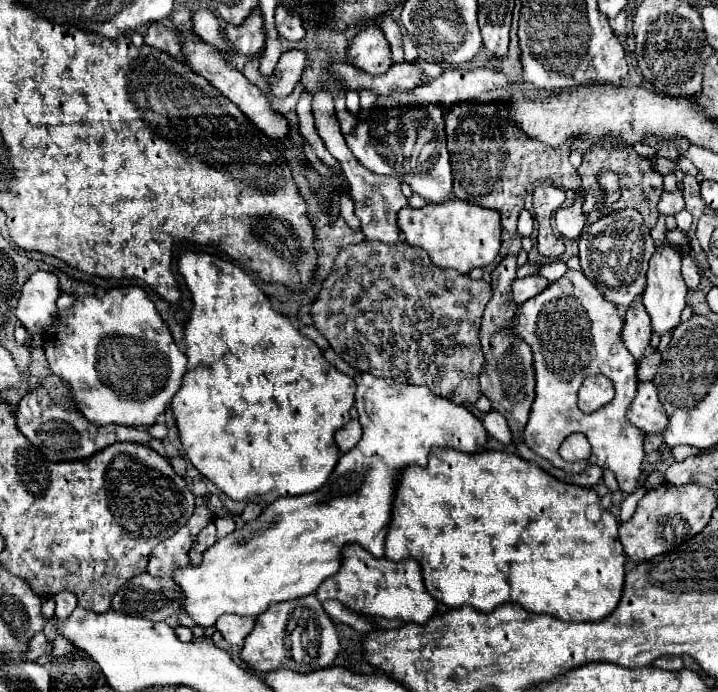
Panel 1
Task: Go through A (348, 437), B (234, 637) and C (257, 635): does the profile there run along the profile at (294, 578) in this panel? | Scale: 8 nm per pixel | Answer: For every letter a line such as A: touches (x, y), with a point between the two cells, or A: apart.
A: touches (359, 438)
B: touches (233, 614)
C: touches (283, 601)

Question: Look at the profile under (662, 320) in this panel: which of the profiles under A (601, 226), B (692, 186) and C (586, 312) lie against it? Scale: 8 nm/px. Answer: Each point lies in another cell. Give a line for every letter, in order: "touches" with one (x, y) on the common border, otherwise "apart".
A: touches (647, 270)
B: apart
C: apart

